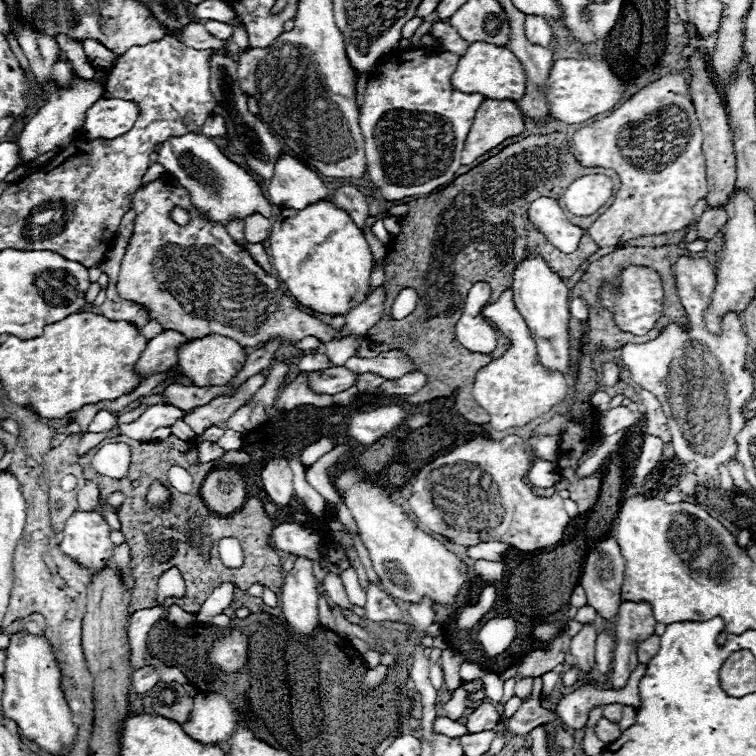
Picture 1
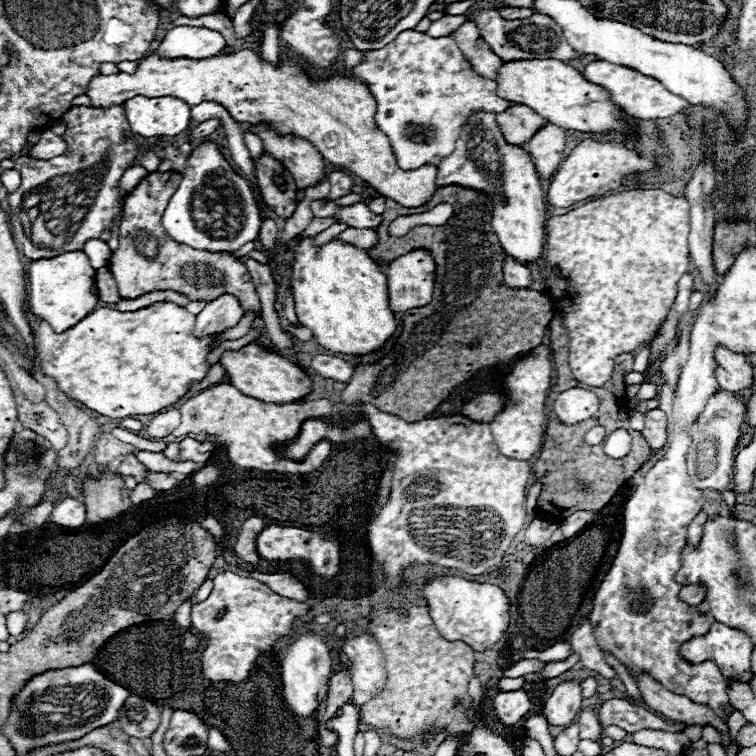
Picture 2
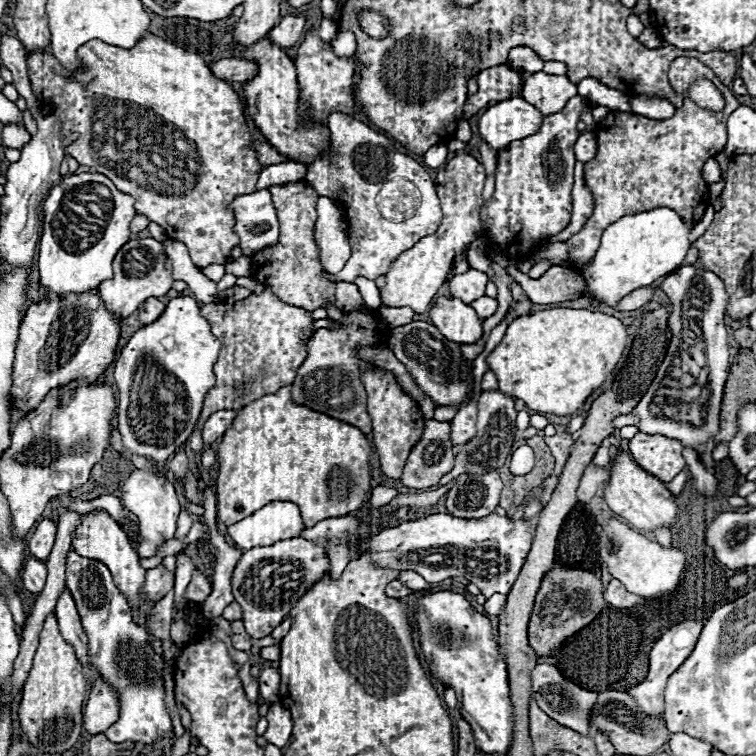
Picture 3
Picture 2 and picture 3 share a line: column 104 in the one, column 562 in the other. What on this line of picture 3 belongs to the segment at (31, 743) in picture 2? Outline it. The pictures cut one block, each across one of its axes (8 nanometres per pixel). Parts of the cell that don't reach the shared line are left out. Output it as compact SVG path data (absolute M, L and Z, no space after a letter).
M538 664L532 670L532 684L534 684L534 694L532 694L534 700L550 718L554 718L562 726L572 728L580 734L590 734L590 714L596 704L596 692L584 690L576 686L574 682L566 680L552 664Z

